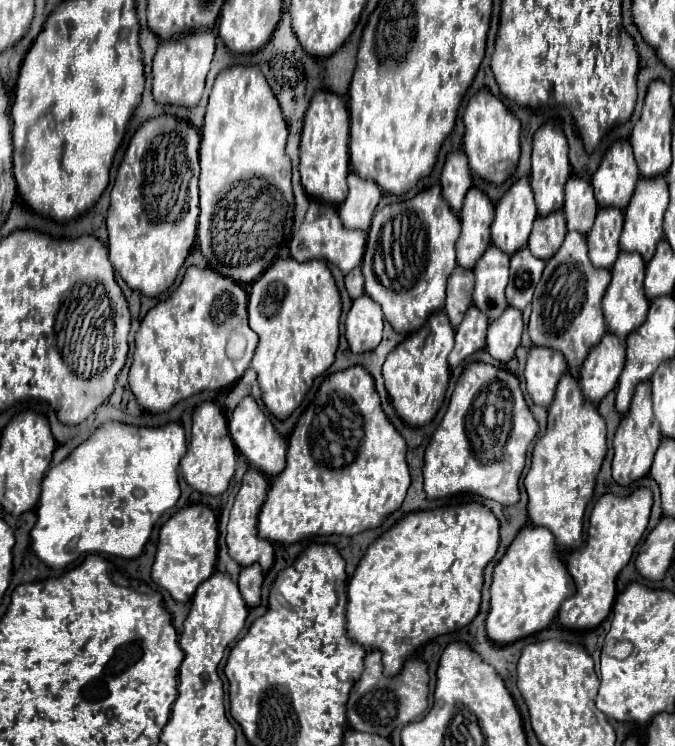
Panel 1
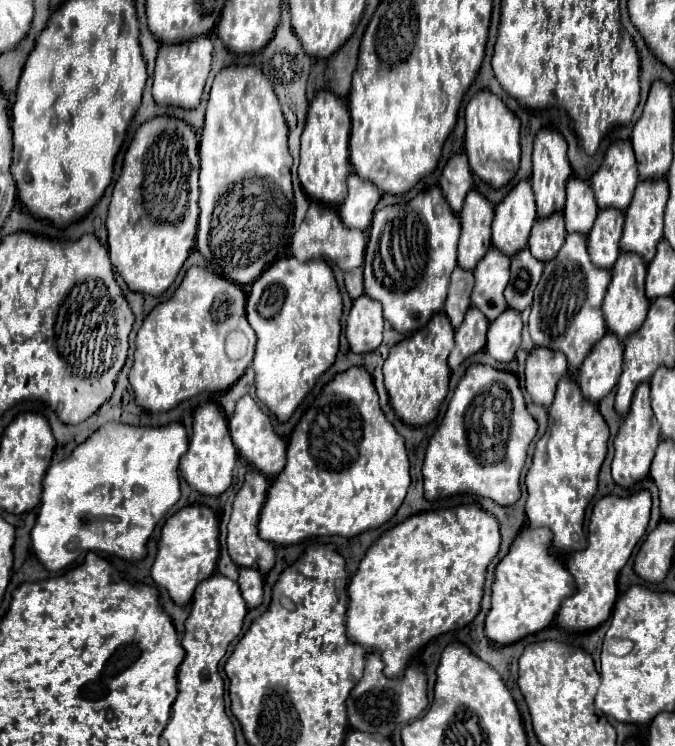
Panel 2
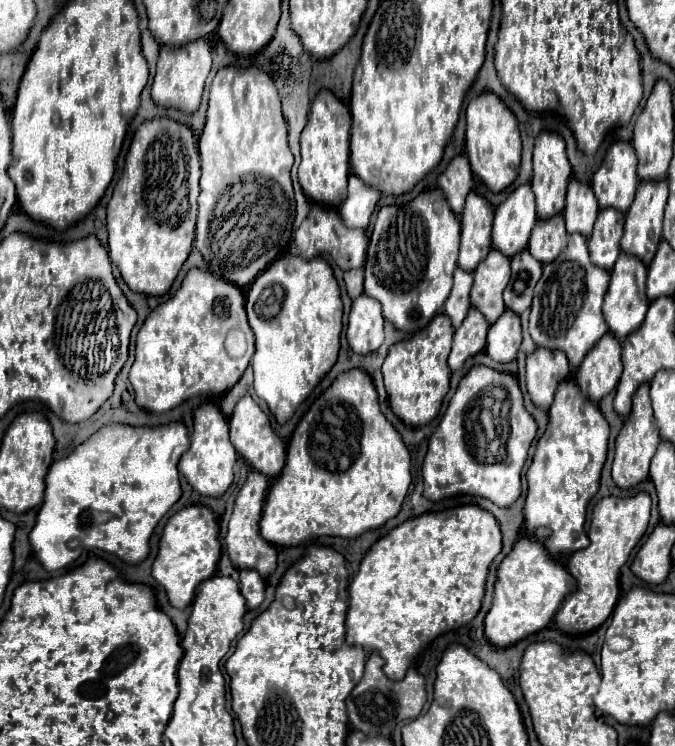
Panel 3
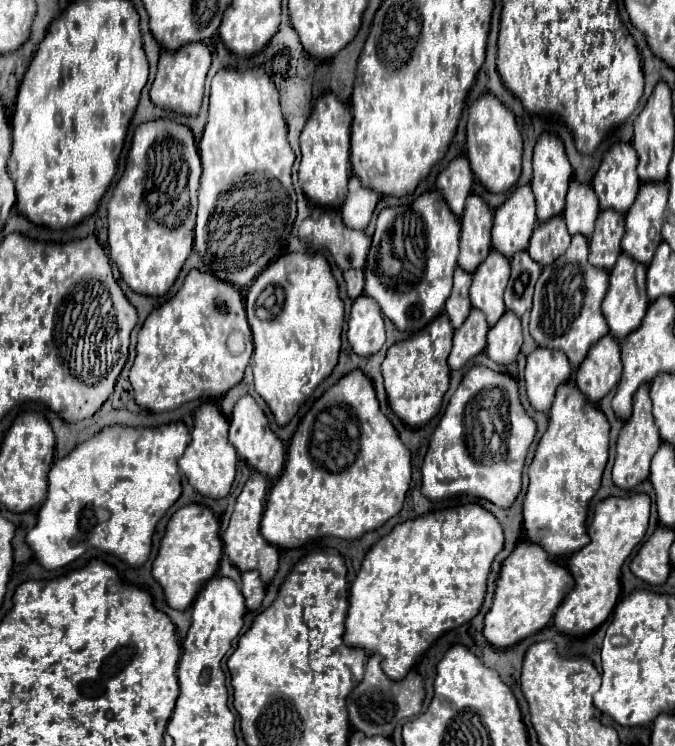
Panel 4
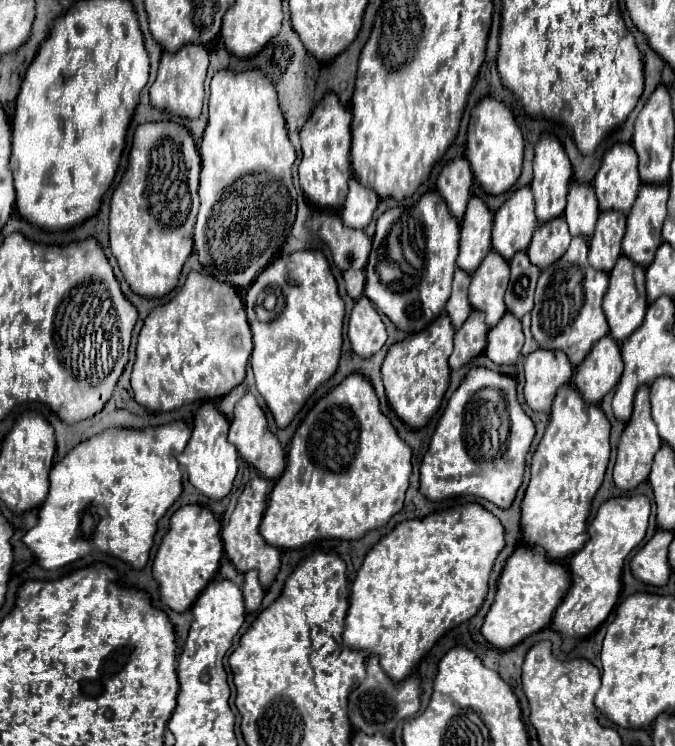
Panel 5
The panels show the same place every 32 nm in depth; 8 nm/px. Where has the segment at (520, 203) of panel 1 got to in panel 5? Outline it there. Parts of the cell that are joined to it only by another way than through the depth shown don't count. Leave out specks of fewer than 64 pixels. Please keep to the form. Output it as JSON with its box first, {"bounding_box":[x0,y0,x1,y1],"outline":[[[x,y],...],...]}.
{"bounding_box":[492,186,536,260],"outline":[[[522,186],[494,214],[492,248],[510,260],[516,252],[528,248],[536,226],[532,190],[530,186]]]}

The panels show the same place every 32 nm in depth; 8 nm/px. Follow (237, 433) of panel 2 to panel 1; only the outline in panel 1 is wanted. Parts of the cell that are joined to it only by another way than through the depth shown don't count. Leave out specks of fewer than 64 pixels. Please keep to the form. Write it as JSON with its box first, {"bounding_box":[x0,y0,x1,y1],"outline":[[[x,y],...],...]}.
{"bounding_box":[228,396,286,476],"outline":[[[246,396],[238,404],[238,408],[232,412],[232,418],[228,422],[228,430],[230,430],[232,442],[236,444],[240,454],[252,466],[256,466],[260,472],[264,472],[266,476],[276,476],[284,470],[284,466],[286,466],[286,438],[276,432],[270,418],[262,412],[262,408],[258,406],[254,396]]]}

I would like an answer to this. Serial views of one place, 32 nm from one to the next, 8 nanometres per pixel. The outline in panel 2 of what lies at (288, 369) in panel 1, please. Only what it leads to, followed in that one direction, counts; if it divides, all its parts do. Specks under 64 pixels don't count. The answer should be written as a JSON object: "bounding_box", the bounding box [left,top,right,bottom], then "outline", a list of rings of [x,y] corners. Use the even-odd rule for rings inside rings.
{"bounding_box":[246,256,342,422],"outline":[[[292,256],[276,260],[252,284],[246,312],[250,326],[258,336],[256,354],[252,360],[258,398],[280,422],[286,422],[300,406],[304,396],[312,390],[316,378],[336,360],[342,298],[330,266],[324,260],[298,262]],[[266,292],[272,296],[272,300],[276,300],[276,304],[266,302],[264,306],[262,300]],[[270,308],[276,308],[278,312],[274,314]],[[262,310],[270,310],[272,316],[264,314]]]}

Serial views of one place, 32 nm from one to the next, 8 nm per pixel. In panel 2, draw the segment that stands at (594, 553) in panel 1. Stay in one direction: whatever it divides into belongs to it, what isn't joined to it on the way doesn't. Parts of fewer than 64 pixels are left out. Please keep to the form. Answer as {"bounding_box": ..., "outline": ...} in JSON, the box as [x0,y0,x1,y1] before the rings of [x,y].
{"bounding_box":[556,490,652,632],"outline":[[[640,490],[626,498],[608,494],[594,504],[590,526],[588,526],[588,546],[584,550],[574,552],[566,564],[578,588],[574,596],[562,602],[556,616],[558,624],[564,630],[572,630],[572,632],[592,630],[598,628],[610,616],[618,594],[616,590],[618,572],[626,566],[634,546],[646,532],[650,520],[650,506],[652,506],[652,496],[648,490]]]}

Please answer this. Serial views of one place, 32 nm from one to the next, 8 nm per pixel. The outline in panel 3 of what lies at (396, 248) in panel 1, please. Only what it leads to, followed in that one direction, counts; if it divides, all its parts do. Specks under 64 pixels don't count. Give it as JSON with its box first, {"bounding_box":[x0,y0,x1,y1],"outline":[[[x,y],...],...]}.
{"bounding_box":[364,188,460,332],"outline":[[[440,188],[426,190],[418,194],[406,206],[384,206],[376,214],[374,232],[370,236],[366,264],[364,264],[364,294],[376,298],[382,304],[382,314],[400,332],[422,330],[436,314],[444,310],[444,302],[452,288],[452,272],[458,260],[460,242],[460,220],[448,208]]]}

